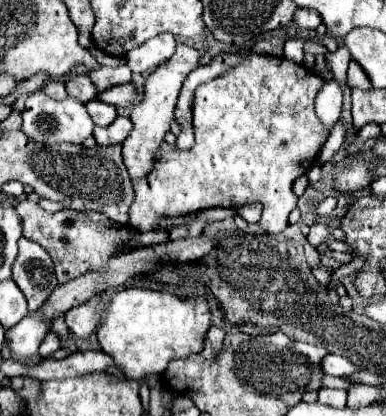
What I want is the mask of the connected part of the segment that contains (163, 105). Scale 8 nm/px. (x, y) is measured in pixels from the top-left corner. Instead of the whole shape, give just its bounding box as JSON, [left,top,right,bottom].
[123,44,199,180]

